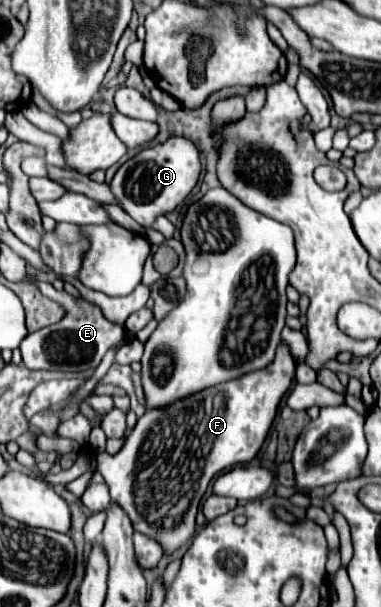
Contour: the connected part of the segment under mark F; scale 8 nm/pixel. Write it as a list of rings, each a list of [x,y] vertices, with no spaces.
[[[281,344],[277,348],[275,360],[263,370],[255,370],[241,378],[217,384],[213,388],[205,388],[201,392],[195,392],[187,398],[175,400],[161,408],[147,408],[145,414],[137,420],[135,428],[131,430],[133,436],[131,434],[127,436],[123,448],[115,456],[109,456],[105,452],[99,454],[97,470],[105,478],[111,498],[131,518],[133,528],[161,542],[165,552],[175,552],[179,546],[183,546],[195,532],[197,508],[213,476],[217,476],[229,466],[247,464],[261,450],[261,444],[277,414],[279,400],[287,392],[293,374],[295,374],[295,362],[289,356],[285,344]]]

